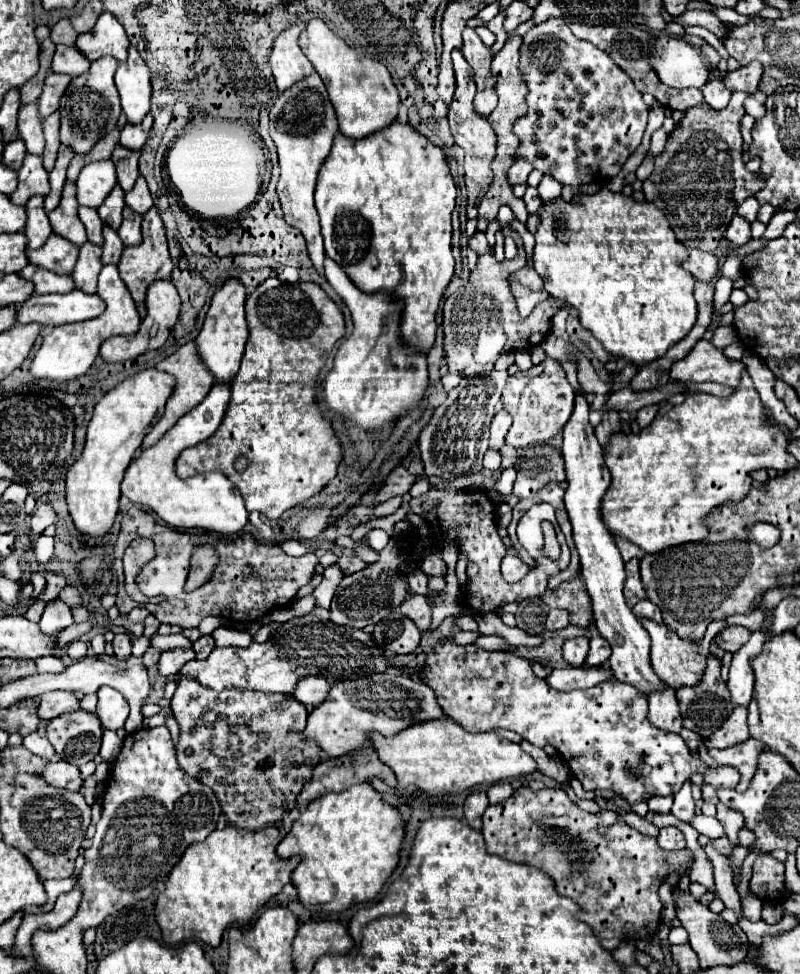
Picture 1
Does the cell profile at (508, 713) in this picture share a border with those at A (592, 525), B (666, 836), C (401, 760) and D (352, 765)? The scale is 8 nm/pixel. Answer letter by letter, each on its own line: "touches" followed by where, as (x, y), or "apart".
A: touches (630, 685)
B: apart
C: touches (465, 729)
D: apart

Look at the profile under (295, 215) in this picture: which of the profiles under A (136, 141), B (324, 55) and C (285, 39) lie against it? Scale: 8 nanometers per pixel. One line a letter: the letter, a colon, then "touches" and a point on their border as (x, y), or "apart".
A: apart
B: touches (329, 98)
C: touches (296, 82)

